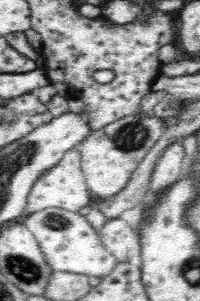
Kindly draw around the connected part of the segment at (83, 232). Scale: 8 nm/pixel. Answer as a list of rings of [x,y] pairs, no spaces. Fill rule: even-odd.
[[[46,208],[34,213],[27,213],[28,218],[22,223],[36,237],[44,259],[53,271],[64,271],[86,276],[108,276],[117,265],[116,257],[100,240],[98,232],[86,217],[78,212],[70,212],[60,208]]]

